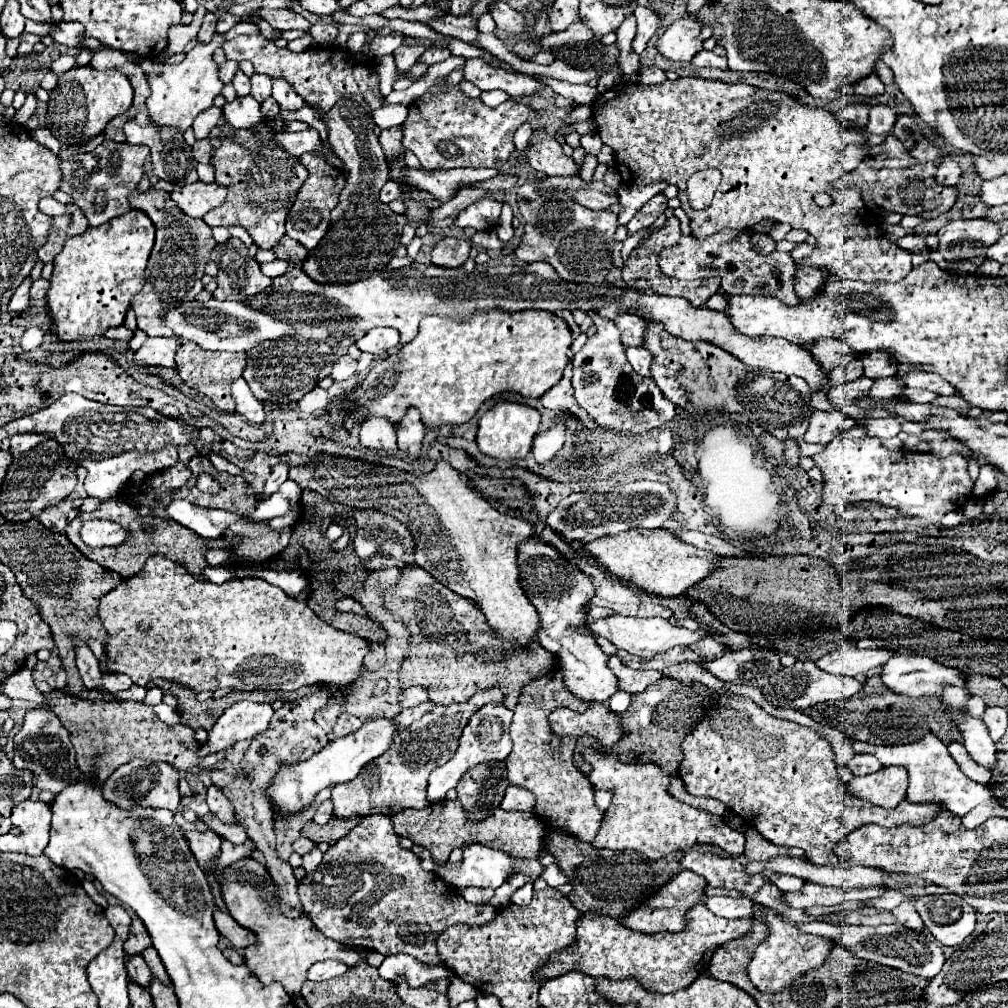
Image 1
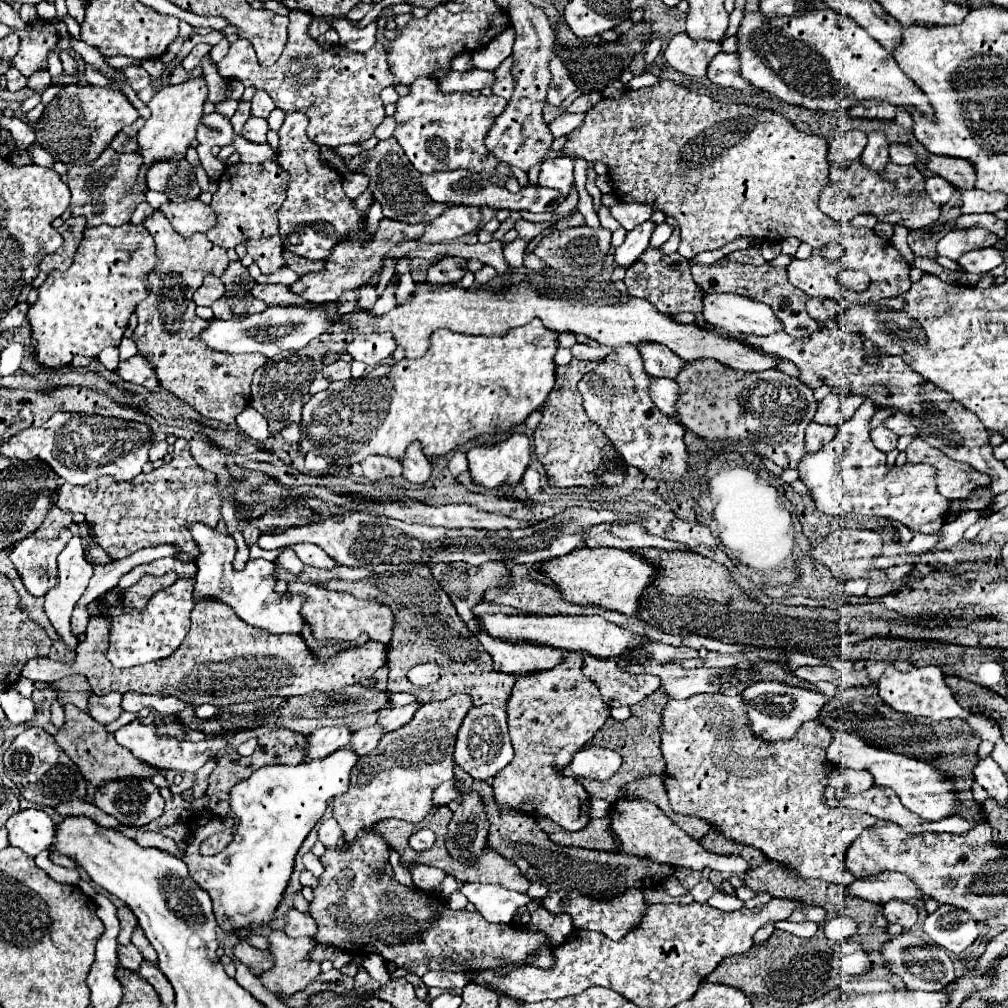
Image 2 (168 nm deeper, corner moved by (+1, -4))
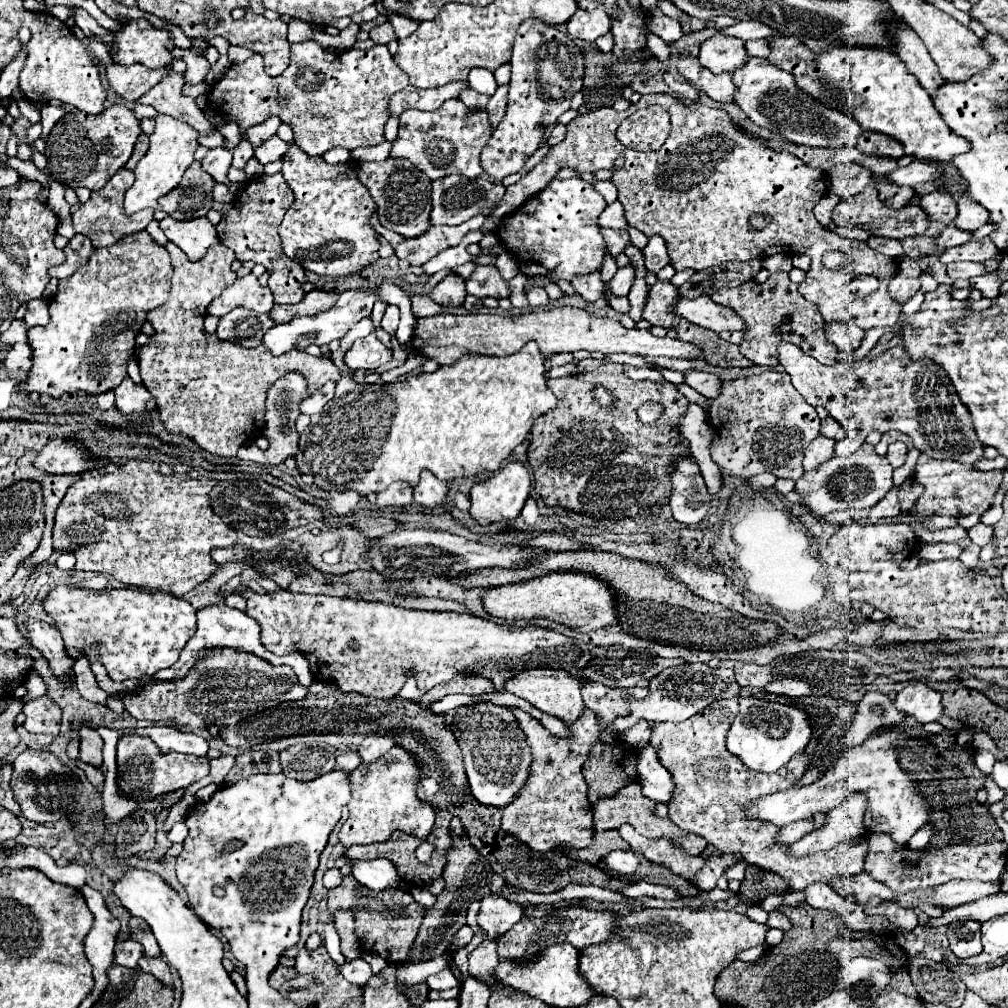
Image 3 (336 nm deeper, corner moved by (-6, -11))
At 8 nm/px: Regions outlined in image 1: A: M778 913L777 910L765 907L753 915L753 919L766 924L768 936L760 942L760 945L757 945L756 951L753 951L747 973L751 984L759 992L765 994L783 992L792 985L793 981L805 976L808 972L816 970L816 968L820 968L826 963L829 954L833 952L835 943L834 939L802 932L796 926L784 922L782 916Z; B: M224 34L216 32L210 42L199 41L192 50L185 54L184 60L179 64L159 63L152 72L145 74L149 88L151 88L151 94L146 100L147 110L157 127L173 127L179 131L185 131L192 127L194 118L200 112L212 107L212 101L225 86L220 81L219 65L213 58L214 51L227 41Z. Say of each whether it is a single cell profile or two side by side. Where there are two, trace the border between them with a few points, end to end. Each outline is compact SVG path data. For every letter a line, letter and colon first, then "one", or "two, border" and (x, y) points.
A: one
B: one

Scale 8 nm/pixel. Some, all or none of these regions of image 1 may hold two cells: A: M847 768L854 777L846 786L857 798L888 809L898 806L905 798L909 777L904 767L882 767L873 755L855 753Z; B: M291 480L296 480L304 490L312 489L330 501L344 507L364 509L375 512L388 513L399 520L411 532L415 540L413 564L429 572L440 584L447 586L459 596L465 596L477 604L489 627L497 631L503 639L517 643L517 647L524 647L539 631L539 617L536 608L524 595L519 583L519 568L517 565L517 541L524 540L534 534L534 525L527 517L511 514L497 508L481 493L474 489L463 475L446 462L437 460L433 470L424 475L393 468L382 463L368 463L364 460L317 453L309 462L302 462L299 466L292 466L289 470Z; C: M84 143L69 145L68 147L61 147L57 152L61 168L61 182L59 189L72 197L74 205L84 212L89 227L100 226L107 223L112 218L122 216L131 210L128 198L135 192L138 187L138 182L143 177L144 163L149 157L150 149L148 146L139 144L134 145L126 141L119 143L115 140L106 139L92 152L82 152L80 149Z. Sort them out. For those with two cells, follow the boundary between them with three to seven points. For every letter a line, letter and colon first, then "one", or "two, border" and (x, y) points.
A: two, border (883, 767), (871, 773), (854, 776)
B: one
C: one

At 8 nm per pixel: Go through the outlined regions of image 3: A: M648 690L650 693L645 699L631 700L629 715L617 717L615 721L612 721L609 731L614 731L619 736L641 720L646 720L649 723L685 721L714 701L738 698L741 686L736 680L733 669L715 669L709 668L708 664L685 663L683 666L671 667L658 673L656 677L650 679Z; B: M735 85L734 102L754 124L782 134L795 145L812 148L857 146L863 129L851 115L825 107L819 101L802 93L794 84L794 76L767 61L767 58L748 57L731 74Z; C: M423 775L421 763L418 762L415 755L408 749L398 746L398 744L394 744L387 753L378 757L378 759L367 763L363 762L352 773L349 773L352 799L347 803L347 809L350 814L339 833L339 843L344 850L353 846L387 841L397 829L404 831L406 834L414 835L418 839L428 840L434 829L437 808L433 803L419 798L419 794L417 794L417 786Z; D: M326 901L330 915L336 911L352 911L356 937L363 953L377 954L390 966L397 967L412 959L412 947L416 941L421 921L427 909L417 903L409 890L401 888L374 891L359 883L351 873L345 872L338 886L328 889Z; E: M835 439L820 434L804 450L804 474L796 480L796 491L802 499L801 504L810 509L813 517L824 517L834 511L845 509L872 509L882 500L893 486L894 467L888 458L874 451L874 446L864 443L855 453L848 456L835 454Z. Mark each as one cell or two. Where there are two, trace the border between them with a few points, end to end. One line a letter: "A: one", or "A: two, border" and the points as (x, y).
A: one
B: one
C: one
D: one
E: two, border (835, 454), (820, 463), (805, 472)

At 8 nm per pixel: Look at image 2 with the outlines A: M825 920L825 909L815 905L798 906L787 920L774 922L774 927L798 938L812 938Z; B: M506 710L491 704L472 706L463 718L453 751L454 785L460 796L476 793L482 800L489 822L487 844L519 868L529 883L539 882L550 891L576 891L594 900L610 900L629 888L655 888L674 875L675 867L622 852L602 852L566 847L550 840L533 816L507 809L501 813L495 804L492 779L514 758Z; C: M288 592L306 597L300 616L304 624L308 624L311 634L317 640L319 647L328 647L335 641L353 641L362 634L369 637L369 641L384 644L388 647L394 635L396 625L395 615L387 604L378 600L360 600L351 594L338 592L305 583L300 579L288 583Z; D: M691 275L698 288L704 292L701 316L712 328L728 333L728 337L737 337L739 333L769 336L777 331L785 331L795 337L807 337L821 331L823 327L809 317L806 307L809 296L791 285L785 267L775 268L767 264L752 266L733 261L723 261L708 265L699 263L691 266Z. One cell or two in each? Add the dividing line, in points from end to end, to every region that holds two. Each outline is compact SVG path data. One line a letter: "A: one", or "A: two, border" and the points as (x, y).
A: two, border (787, 920), (794, 922), (808, 920), (820, 924)
B: two, border (454, 763), (475, 779), (490, 782)
C: one
D: two, border (704, 293), (730, 292), (757, 301), (763, 301), (777, 317), (782, 330)

